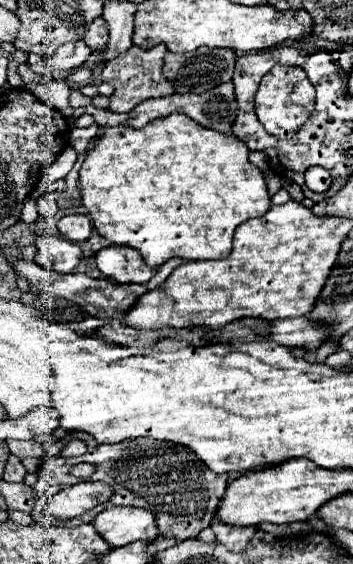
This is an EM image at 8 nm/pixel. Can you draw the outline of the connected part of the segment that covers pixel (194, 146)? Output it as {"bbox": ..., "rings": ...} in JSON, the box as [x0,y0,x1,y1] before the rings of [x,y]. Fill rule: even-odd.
{"bbox":[80,116,272,266],"rings":[[[168,116],[164,120],[156,120],[140,130],[136,128],[128,128],[128,126],[114,126],[114,128],[104,128],[104,136],[102,138],[96,138],[94,142],[90,142],[90,152],[80,168],[80,194],[82,194],[82,204],[84,208],[88,210],[88,214],[92,216],[92,222],[98,230],[98,234],[106,240],[110,240],[112,244],[120,244],[120,246],[130,246],[130,248],[136,248],[144,262],[148,266],[162,266],[166,260],[178,256],[182,260],[220,260],[220,258],[226,258],[230,252],[232,252],[232,236],[234,236],[234,230],[236,226],[240,226],[242,222],[250,220],[250,218],[258,218],[258,216],[264,216],[264,212],[270,210],[272,206],[272,200],[270,200],[270,194],[268,194],[268,188],[266,188],[266,180],[262,176],[262,172],[248,160],[248,146],[236,138],[234,134],[222,134],[222,132],[216,132],[216,130],[210,130],[210,128],[204,128],[200,124],[196,124],[194,120],[188,120],[188,116]]]}

